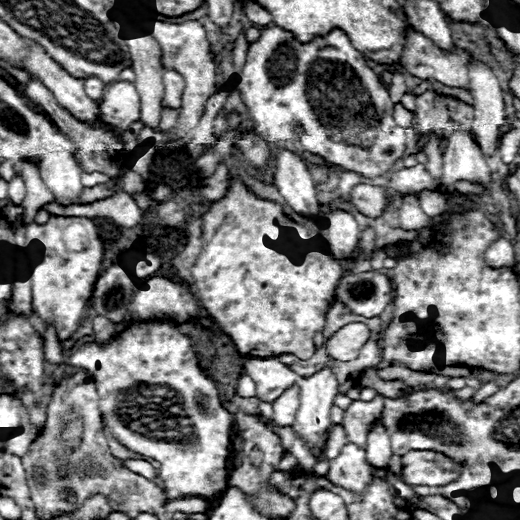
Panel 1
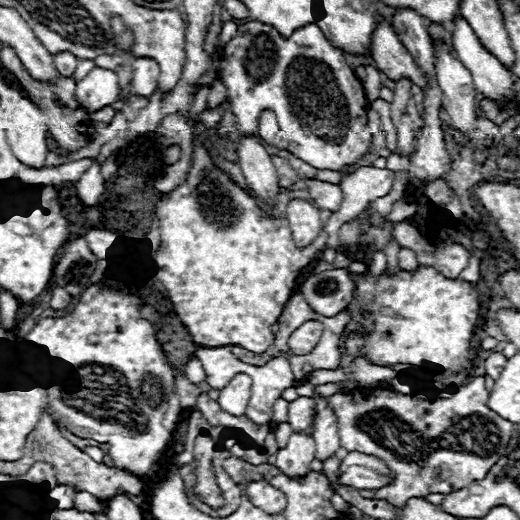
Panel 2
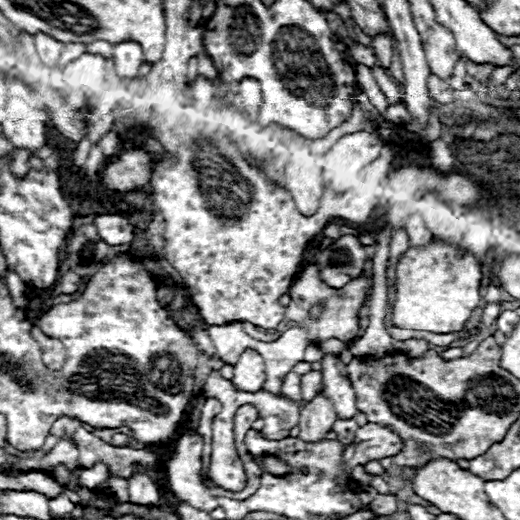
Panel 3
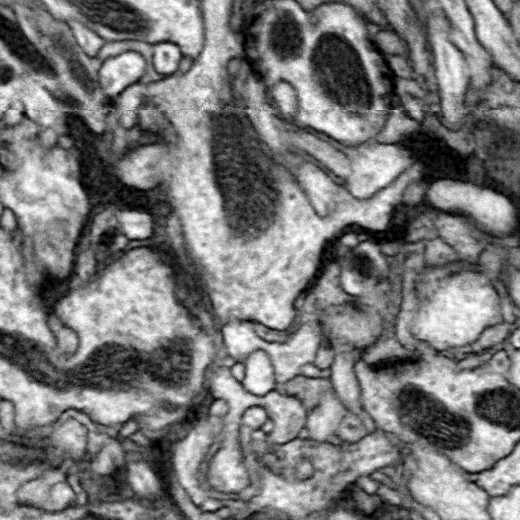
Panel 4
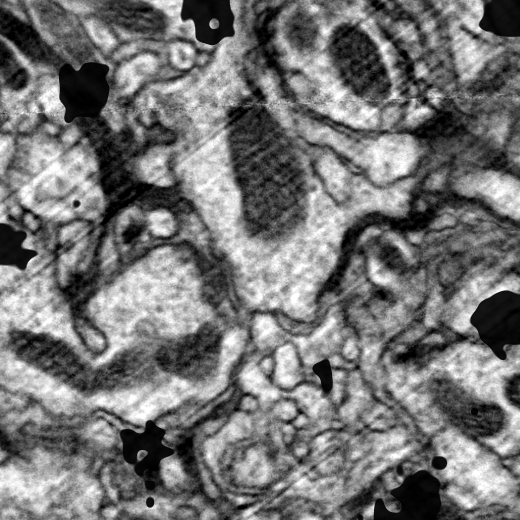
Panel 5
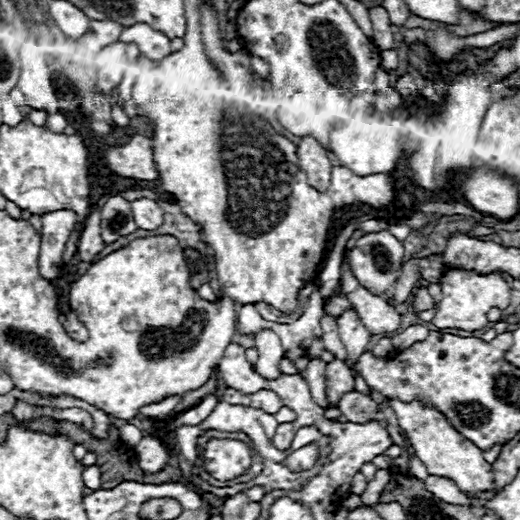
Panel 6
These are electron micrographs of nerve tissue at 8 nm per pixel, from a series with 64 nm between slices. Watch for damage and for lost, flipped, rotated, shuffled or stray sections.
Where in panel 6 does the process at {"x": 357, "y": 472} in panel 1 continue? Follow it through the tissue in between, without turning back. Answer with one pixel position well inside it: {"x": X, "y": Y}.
{"x": 340, "y": 377}

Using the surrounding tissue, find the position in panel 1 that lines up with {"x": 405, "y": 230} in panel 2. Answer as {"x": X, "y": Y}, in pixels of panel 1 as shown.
{"x": 440, "y": 225}

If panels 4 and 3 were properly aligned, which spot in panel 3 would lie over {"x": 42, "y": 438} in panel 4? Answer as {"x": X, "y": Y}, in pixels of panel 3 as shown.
{"x": 35, "y": 448}

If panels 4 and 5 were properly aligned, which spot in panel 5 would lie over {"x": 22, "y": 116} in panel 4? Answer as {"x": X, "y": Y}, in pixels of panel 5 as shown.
{"x": 40, "y": 119}

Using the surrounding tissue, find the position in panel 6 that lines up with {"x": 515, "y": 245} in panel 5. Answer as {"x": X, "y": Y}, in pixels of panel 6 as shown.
{"x": 499, "y": 240}

